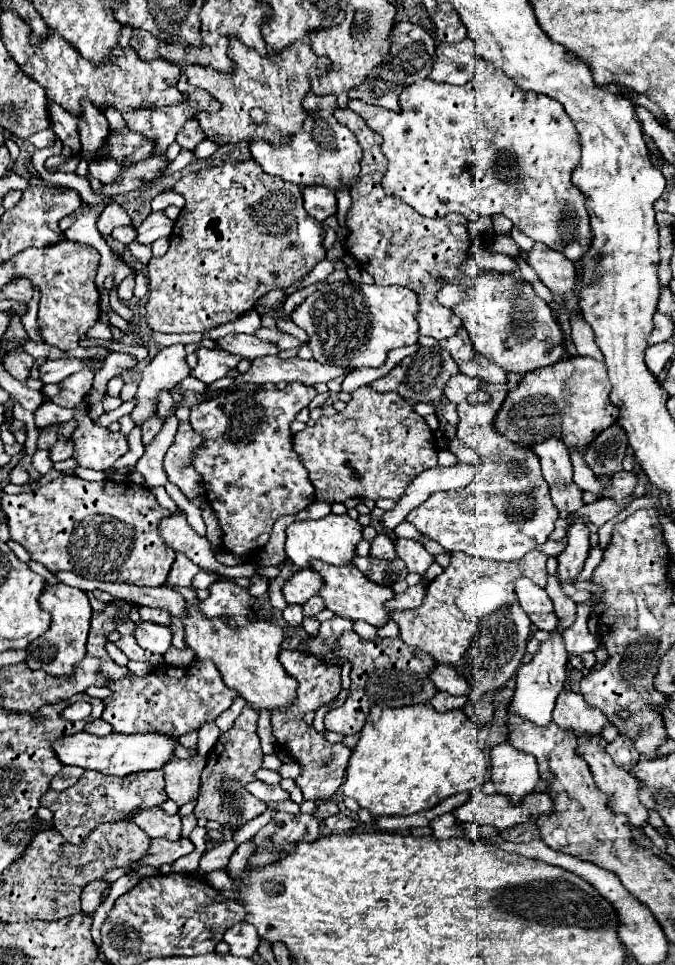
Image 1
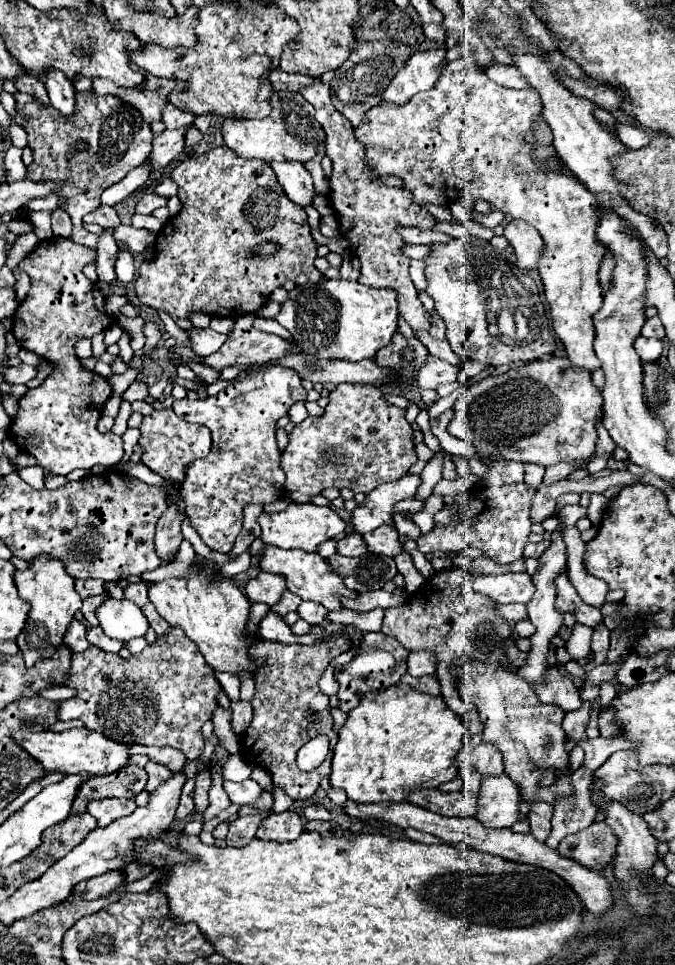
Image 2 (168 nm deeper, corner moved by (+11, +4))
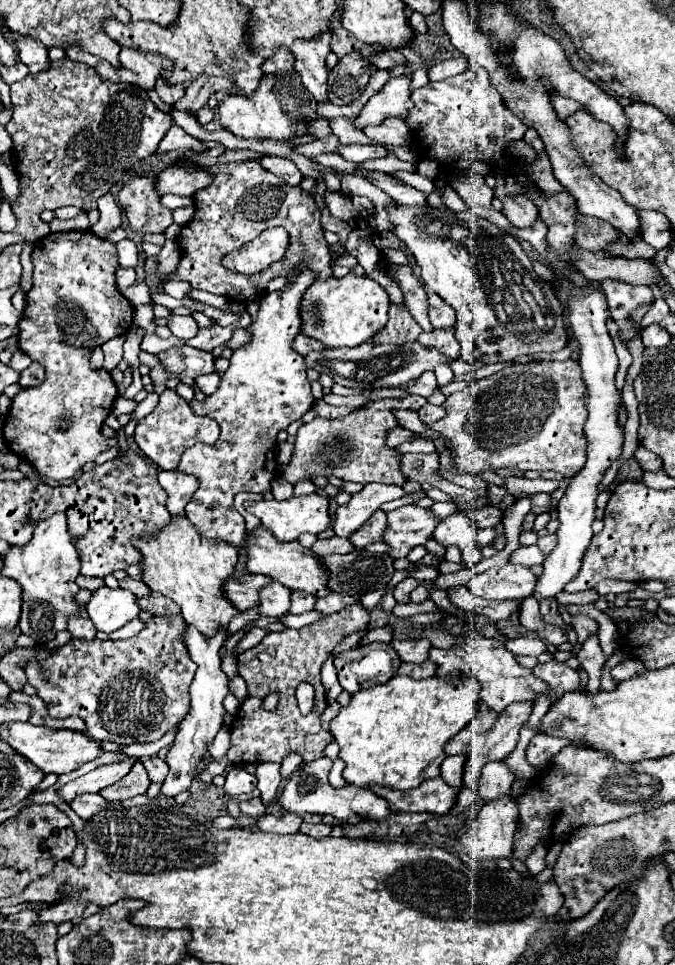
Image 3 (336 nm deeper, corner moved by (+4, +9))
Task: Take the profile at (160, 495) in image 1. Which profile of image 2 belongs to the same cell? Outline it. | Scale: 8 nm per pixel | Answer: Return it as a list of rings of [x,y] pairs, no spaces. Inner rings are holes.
[[[169,502],[167,512],[159,518],[157,522],[157,534],[155,534],[155,550],[159,554],[159,558],[169,564],[175,560],[177,550],[181,546],[181,514],[177,512],[175,504]]]

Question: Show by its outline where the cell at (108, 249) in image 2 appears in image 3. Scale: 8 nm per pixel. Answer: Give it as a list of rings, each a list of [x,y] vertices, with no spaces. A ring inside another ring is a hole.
[[[106,193],[104,197],[98,199],[98,211],[100,211],[100,221],[92,227],[92,231],[98,235],[98,237],[104,237],[104,233],[108,229],[116,229],[120,227],[122,223],[122,213],[120,213],[120,207],[116,205],[114,197],[110,193]]]

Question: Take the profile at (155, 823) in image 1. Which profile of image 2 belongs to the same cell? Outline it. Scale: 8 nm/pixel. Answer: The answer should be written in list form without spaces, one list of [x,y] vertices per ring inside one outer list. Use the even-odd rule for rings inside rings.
[[[105,798],[105,800],[93,800],[89,802],[87,810],[91,816],[97,818],[99,826],[109,826],[111,822],[119,820],[121,816],[131,814],[137,808],[135,800],[129,798]]]

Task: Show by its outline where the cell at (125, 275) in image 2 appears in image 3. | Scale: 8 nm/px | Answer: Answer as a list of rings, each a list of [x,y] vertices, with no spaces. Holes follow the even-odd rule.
[[[122,239],[122,241],[116,243],[116,247],[118,247],[118,261],[120,261],[120,267],[136,267],[138,249],[136,249],[134,241]]]

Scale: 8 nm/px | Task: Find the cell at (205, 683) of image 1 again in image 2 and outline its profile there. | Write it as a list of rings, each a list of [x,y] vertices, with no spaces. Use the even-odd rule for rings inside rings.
[[[171,628],[169,634],[165,634],[163,638],[157,638],[157,644],[155,646],[147,646],[141,654],[137,656],[131,656],[127,660],[121,660],[119,654],[109,654],[109,652],[103,652],[101,648],[97,646],[91,646],[89,650],[85,652],[79,652],[79,654],[73,654],[73,660],[71,660],[71,678],[65,680],[65,686],[71,686],[77,690],[77,696],[75,698],[69,698],[69,700],[63,700],[61,706],[59,706],[59,720],[71,720],[71,718],[77,718],[81,720],[89,730],[95,730],[99,734],[107,734],[107,738],[115,740],[115,742],[125,742],[125,744],[145,744],[145,746],[173,746],[177,750],[181,750],[189,760],[199,760],[199,756],[203,754],[203,746],[205,746],[205,738],[201,734],[201,726],[213,718],[213,712],[217,708],[217,696],[221,692],[221,686],[219,686],[219,680],[215,678],[215,672],[211,670],[211,666],[207,666],[207,662],[203,660],[203,654],[199,654],[195,642],[191,642],[181,628]]]

